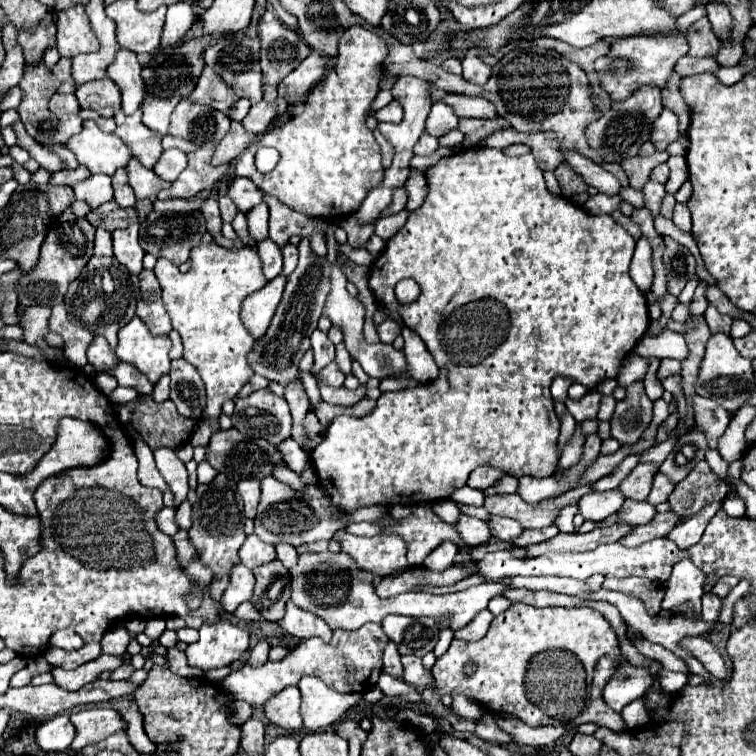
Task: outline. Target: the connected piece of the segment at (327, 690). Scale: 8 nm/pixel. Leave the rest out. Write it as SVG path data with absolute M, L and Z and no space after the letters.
M304 676L298 688L302 692L300 712L304 718L304 726L310 732L316 732L320 728L328 728L340 722L346 710L356 706L358 700L362 698L362 694L356 694L356 692L350 692L350 694L336 692L316 676Z

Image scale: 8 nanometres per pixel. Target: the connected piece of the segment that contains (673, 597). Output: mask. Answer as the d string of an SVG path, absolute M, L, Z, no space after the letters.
M684 558L674 564L672 576L666 582L666 596L662 600L664 610L674 610L682 602L690 602L692 610L688 610L684 616L694 618L700 614L700 598L704 594L704 582L706 576L702 576L702 570L692 564L690 558Z

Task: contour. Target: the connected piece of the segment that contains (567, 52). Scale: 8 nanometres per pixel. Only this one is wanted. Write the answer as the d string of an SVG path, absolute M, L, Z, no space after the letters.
M538 38L536 46L558 50L560 54L564 54L570 62L578 64L588 74L588 80L590 80L590 84L592 84L594 90L602 90L602 86L598 82L598 72L594 70L594 62L596 62L596 58L604 56L610 50L608 42L598 40L594 46L588 46L588 48L572 48L566 42L558 42L558 40L552 40L552 38Z

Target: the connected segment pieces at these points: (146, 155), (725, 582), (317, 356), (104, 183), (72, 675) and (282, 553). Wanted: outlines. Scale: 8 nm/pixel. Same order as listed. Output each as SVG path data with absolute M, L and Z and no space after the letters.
M138 108L134 114L116 110L114 120L116 120L114 134L120 136L130 146L132 154L142 162L142 166L152 168L162 154L162 146L160 146L162 138L142 124L142 110Z
M722 576L722 578L714 584L714 588L712 588L710 592L714 592L714 594L720 596L720 598L726 598L728 592L730 592L736 584L738 584L738 578L734 578L734 576Z
M314 330L310 340L312 340L312 352L314 352L314 368L310 372L314 374L314 372L322 370L324 366L328 366L334 360L334 344L320 330Z
M92 174L82 182L70 184L78 200L84 200L90 208L96 208L108 200L112 200L112 182L106 174Z
M102 654L100 658L88 662L88 664L82 664L74 670L64 670L64 668L58 668L54 666L50 670L54 682L60 686L60 688L66 688L66 690L80 690L84 684L88 684L90 680L98 678L102 672L108 672L108 670L116 670L118 666L122 664L122 658L120 656L106 656Z
M278 544L278 546L276 546L276 554L278 554L278 560L280 560L286 568L296 566L296 562L298 562L298 554L296 554L296 548L294 548L294 546Z

